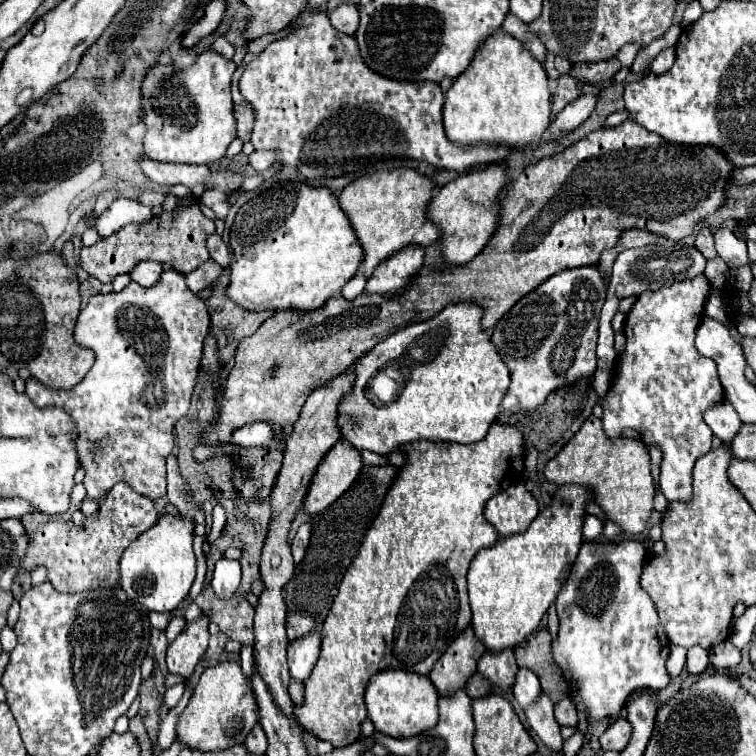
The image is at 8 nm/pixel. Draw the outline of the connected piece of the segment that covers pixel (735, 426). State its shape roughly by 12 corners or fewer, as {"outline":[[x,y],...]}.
{"outline":[[719,402],[703,414],[705,424],[721,442],[741,428],[731,402]]}

